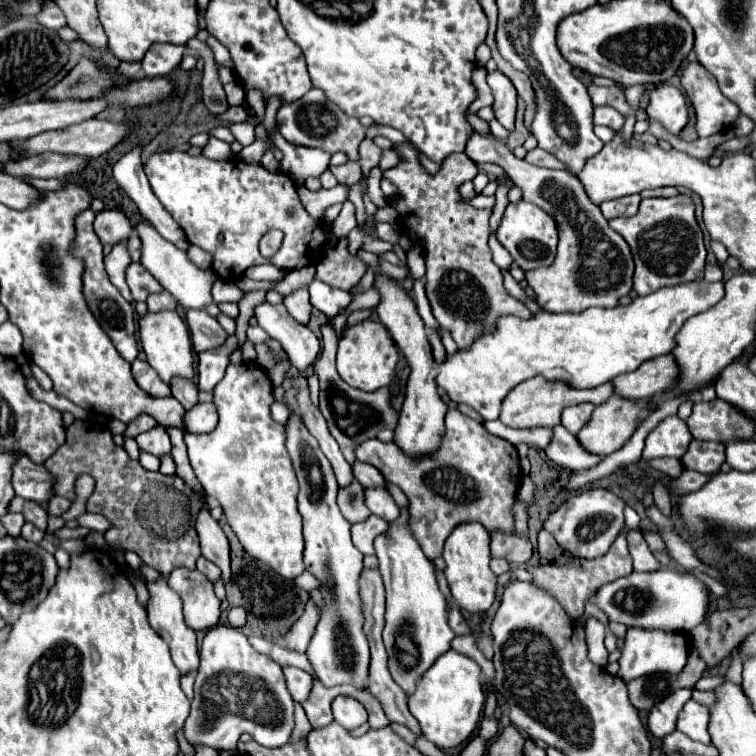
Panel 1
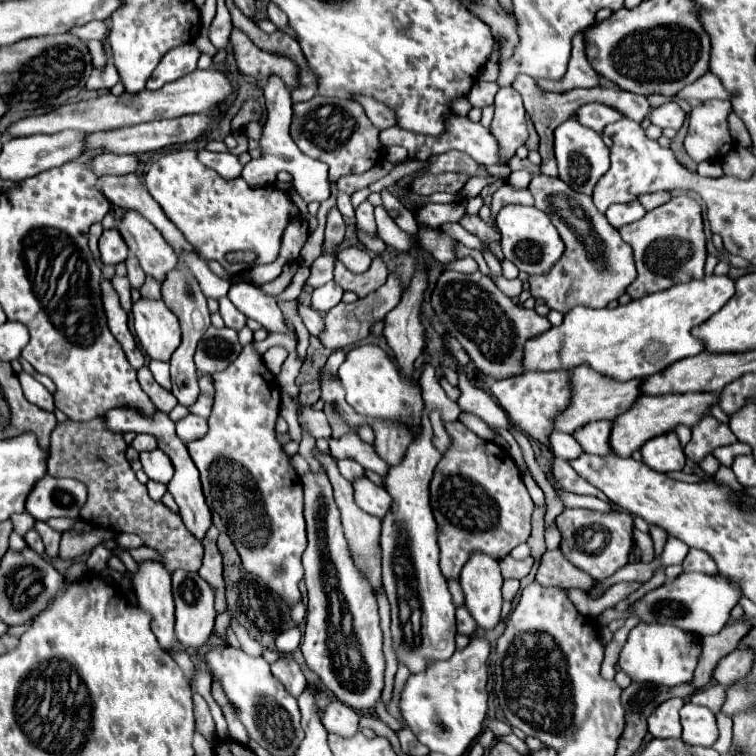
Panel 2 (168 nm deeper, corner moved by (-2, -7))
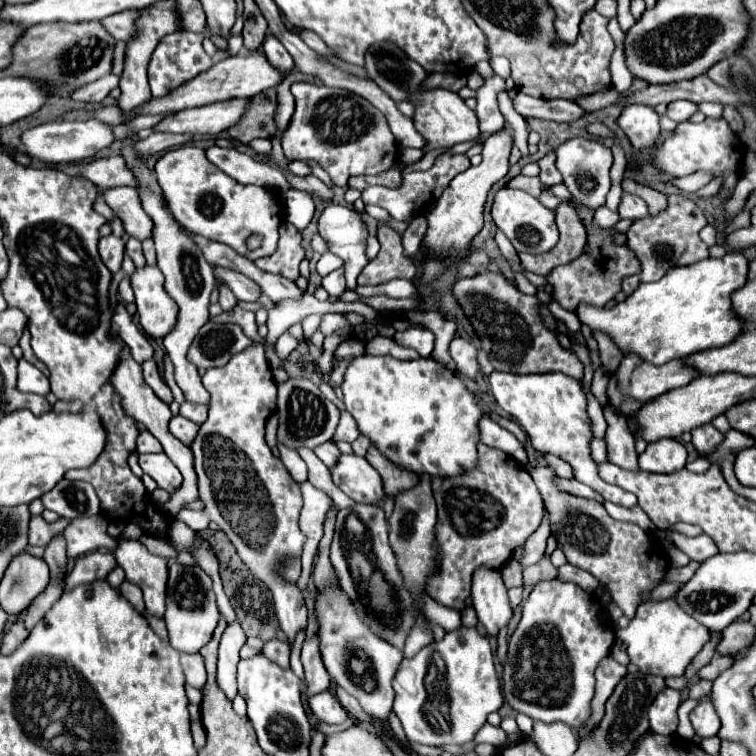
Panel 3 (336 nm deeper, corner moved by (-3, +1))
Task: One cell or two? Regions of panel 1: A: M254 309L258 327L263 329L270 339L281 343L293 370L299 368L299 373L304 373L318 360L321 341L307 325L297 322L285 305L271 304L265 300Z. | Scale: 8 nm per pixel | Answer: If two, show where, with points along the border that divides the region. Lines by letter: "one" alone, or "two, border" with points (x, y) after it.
A: one

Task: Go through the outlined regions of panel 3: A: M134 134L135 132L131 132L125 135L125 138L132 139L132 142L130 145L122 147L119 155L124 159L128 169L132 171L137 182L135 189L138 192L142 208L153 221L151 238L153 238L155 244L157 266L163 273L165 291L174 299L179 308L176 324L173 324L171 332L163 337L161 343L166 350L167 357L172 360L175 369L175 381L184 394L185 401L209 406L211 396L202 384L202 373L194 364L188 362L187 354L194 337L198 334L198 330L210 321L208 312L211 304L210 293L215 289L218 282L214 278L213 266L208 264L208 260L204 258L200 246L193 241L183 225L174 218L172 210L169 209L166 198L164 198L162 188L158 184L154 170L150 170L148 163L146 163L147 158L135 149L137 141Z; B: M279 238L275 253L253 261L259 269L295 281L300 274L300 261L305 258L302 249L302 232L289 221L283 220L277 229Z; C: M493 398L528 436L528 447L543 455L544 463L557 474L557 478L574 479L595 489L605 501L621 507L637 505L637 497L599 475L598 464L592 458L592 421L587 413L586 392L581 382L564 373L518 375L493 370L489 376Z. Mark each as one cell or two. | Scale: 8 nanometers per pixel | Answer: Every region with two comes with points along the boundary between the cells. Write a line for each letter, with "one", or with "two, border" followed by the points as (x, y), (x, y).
A: one
B: one
C: two, border (543, 455), (549, 452), (562, 458), (572, 468), (572, 473), (575, 477)

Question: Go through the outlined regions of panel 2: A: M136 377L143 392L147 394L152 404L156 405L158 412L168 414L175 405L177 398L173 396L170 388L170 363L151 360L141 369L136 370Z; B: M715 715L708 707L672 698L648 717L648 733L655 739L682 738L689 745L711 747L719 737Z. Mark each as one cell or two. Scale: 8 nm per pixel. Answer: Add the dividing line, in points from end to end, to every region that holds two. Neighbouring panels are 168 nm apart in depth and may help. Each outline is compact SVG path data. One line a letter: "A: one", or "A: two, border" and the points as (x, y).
A: two, border (148, 366), (152, 376), (169, 390)
B: two, border (685, 703), (679, 711), (681, 737)

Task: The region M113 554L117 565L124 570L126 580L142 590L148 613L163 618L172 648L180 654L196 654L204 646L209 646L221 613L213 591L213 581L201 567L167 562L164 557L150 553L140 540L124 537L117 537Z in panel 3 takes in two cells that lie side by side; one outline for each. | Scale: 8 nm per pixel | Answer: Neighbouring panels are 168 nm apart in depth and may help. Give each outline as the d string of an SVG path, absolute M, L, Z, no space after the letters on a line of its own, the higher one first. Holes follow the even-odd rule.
M117 537L113 554L117 565L124 570L126 580L142 590L148 613L163 618L168 582L167 560L150 553L140 540L124 537Z
M167 562L168 582L166 589L166 610L163 621L168 631L169 645L177 652L196 654L204 646L209 646L213 633L221 616L218 610L213 581L206 572L197 565L183 565Z

